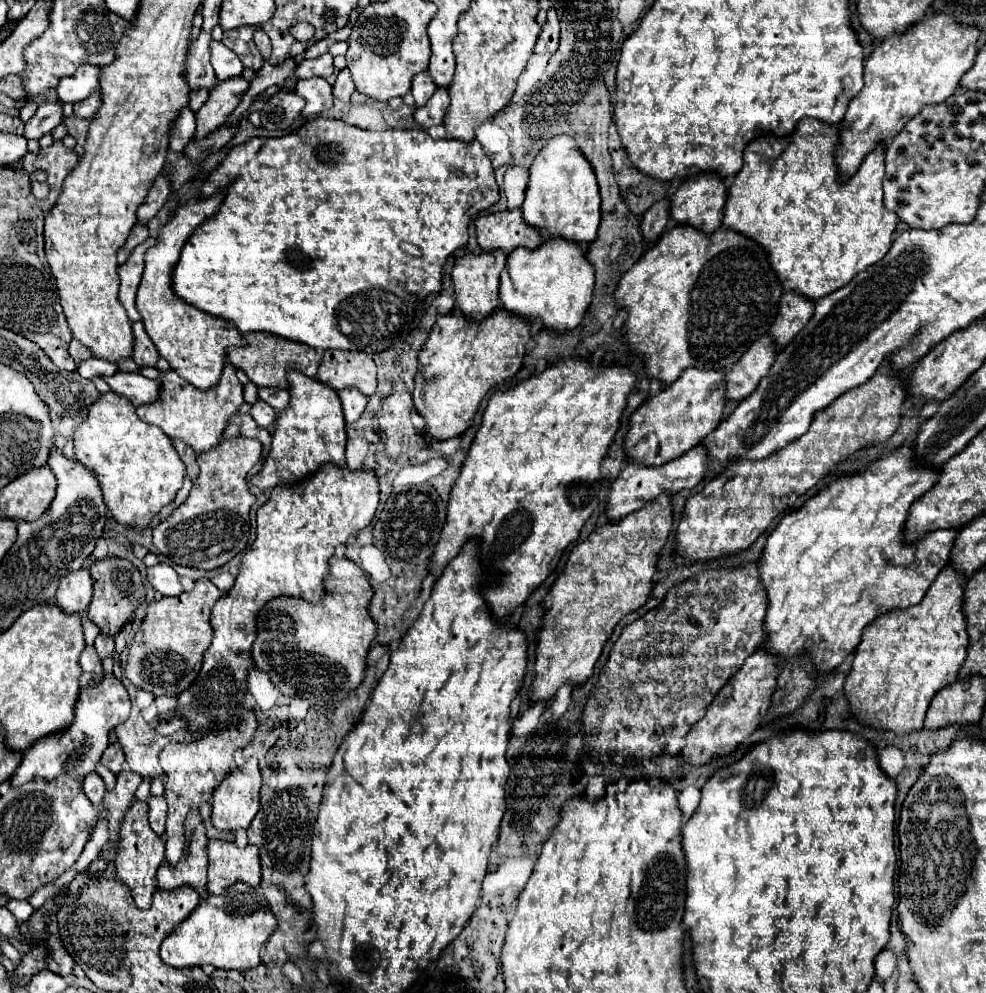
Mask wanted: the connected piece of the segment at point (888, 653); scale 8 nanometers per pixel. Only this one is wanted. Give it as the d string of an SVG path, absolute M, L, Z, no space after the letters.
M948 564L938 574L934 584L928 588L922 602L908 608L894 608L892 612L882 614L864 628L862 642L856 648L854 664L844 684L850 708L860 722L874 728L892 730L896 734L906 734L916 728L922 728L932 696L940 688L952 684L958 678L958 670L964 662L964 650L968 648L968 632L964 630L964 612L962 612L966 582L968 576Z

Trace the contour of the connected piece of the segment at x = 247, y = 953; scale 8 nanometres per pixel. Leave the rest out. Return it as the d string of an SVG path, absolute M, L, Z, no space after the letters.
M236 882L220 896L208 896L198 908L162 942L160 956L174 968L210 964L222 970L246 972L260 964L260 948L276 930L276 918L264 894L244 882Z

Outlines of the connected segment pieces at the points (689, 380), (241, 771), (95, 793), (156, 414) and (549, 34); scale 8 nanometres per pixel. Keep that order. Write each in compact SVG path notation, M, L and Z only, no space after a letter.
M694 366L684 370L676 382L664 386L664 390L648 398L632 416L630 430L624 442L626 454L646 466L666 464L684 452L692 450L706 438L724 416L726 390L724 390L724 372L720 370L696 370Z
M246 760L246 764L242 768L238 768L236 772L232 772L216 790L212 796L212 824L218 830L228 830L234 832L236 828L248 828L252 818L258 812L260 806L260 784L262 784L262 776L260 776L260 768L258 768L258 760Z
M90 772L86 778L84 778L84 792L86 796L94 802L94 804L100 804L106 790L104 790L104 780L100 778L100 774L96 772Z
M226 364L220 382L210 390L188 388L188 382L182 380L180 376L176 376L174 370L164 372L158 402L136 408L136 414L146 424L160 426L170 440L184 440L184 444L192 446L192 450L196 450L196 454L202 454L220 444L222 434L230 422L230 416L234 416L242 404L244 404L242 384L236 378L234 366Z
M554 10L548 12L548 20L538 36L538 42L534 46L536 54L548 54L552 56L558 48L558 34L560 34L560 26L558 26L558 16Z

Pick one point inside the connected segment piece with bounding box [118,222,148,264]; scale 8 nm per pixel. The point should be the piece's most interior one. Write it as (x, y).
(139, 233)

